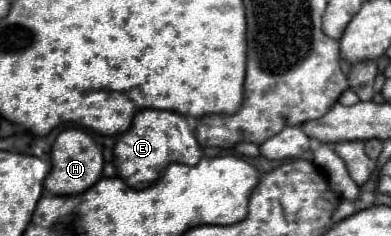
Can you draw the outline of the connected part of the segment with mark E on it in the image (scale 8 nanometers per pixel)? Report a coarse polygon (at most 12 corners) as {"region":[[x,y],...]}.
{"region":[[139,111],[113,165],[145,189],[167,165],[197,165],[201,145],[183,115]]}

